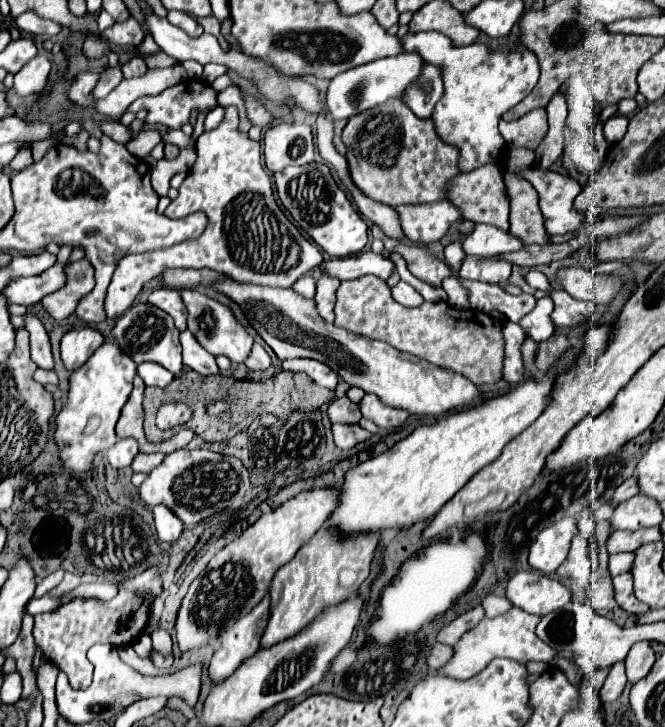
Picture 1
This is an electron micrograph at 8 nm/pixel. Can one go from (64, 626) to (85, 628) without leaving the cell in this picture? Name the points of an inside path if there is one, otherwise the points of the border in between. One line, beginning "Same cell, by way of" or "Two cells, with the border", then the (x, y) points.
Same cell, by way of (67, 614), (88, 620)

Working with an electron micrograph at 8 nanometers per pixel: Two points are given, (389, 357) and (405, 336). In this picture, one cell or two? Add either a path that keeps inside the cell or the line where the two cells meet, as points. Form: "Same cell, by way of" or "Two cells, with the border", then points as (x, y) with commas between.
Two cells, with the border (358, 334), (386, 342), (386, 344), (390, 344), (390, 346), (397, 348), (400, 352), (407, 352), (422, 360), (426, 360), (430, 364), (434, 364)

